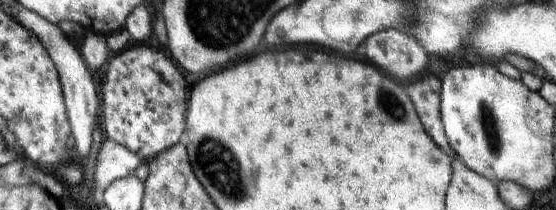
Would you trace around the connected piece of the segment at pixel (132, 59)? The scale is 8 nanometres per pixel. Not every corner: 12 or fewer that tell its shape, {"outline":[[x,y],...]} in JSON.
{"outline":[[163,52],[112,54],[103,134],[141,159],[186,131],[185,78]]}

